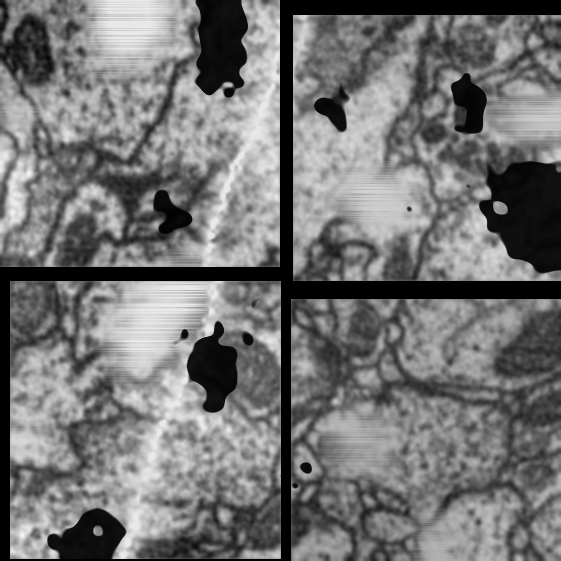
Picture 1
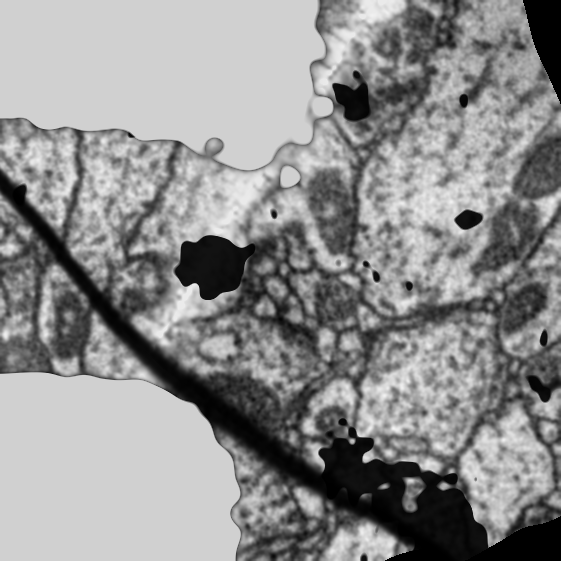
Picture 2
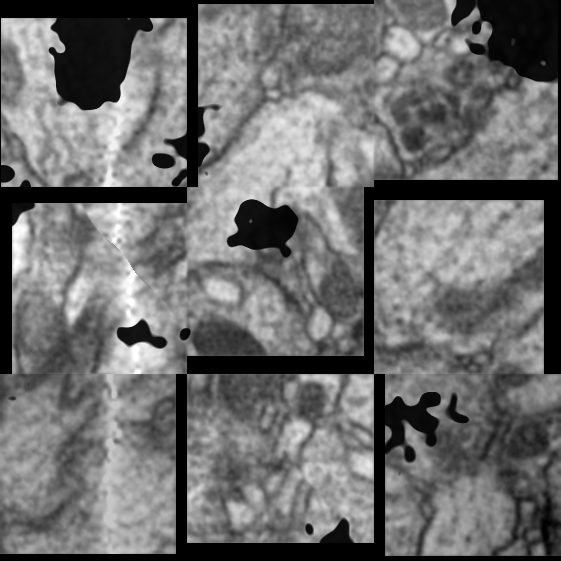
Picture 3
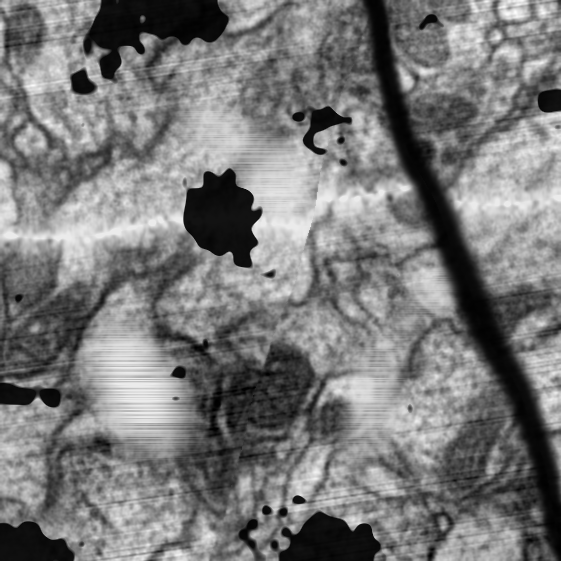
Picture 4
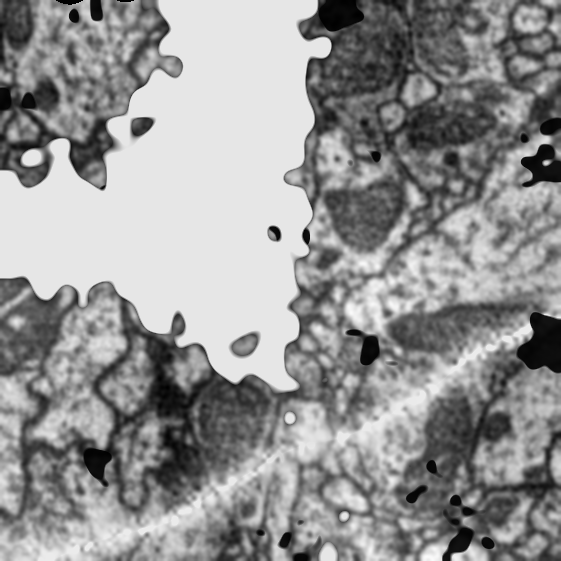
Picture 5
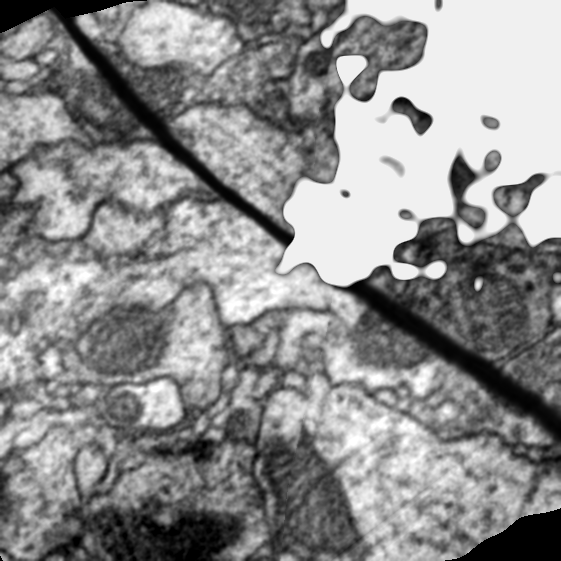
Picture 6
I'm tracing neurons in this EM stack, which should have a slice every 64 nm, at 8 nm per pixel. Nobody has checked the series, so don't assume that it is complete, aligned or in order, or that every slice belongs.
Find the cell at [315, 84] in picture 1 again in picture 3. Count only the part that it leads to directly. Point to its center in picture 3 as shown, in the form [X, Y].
[269, 79]

